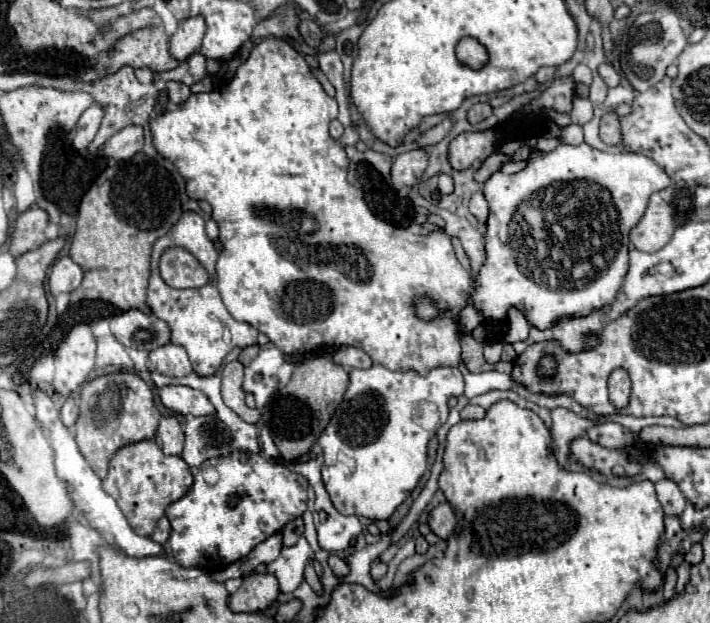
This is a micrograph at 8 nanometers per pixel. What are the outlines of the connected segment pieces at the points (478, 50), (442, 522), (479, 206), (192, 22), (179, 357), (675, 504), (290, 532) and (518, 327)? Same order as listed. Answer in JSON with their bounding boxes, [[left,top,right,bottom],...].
[[457,38,487,68],[427,502,455,538],[469,192,489,224],[169,14,207,60],[147,344,191,376],[655,478,687,514],[281,518,299,546],[505,310,529,344]]

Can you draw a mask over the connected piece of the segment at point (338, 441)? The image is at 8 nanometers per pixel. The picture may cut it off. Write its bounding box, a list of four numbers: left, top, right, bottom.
[319,364,463,520]

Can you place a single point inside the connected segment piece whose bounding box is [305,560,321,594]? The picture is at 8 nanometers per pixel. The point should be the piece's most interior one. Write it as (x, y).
(311, 578)

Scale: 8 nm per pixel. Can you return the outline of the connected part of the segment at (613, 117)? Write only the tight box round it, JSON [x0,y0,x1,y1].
[601,112,621,146]

